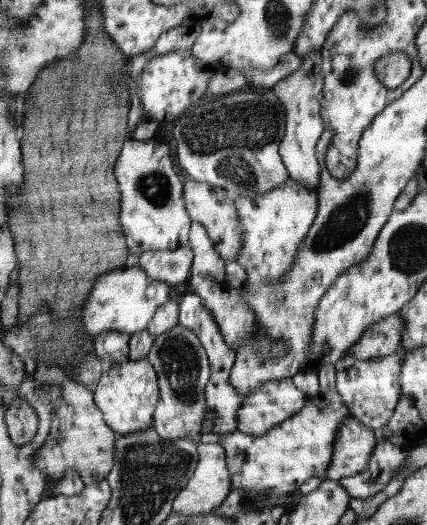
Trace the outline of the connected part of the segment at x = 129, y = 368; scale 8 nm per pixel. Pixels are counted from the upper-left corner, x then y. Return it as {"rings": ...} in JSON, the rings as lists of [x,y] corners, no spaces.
{"rings":[[[147,358],[125,360],[113,364],[107,373],[101,375],[93,394],[96,406],[104,414],[104,422],[116,432],[117,437],[145,431],[152,426],[153,412],[159,407],[159,375]]]}

